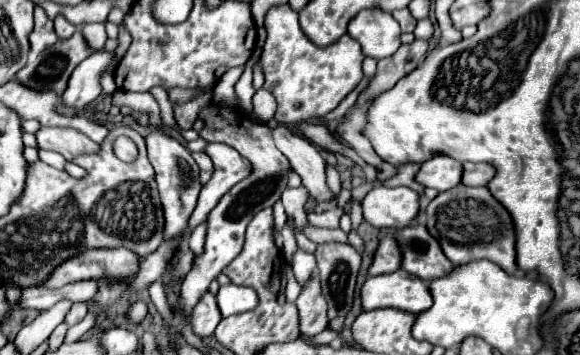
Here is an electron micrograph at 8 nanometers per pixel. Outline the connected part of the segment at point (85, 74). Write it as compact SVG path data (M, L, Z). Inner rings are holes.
M94 52L88 56L70 76L68 88L62 94L62 102L68 106L82 108L90 102L94 102L102 94L100 80L104 74L112 74L118 64L118 58L114 52Z

